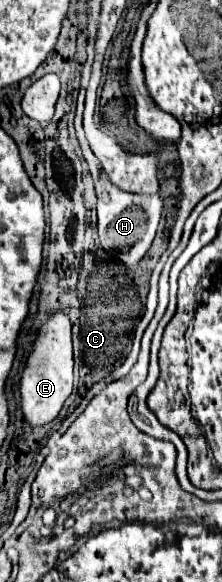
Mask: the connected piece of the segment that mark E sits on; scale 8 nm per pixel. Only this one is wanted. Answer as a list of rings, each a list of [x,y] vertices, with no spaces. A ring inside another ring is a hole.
[[[56,310],[38,328],[32,352],[26,360],[26,366],[18,384],[22,414],[28,426],[44,426],[60,414],[66,398],[72,394],[72,366],[74,366],[74,360],[72,360],[68,312]]]

